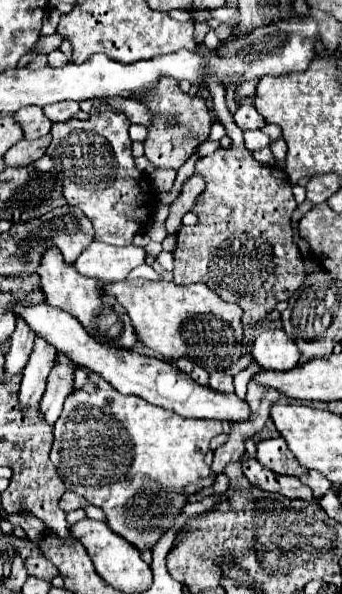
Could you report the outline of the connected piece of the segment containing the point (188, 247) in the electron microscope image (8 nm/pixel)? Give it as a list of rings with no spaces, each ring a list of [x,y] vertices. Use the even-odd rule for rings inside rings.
[[[222,85],[210,87],[210,97],[214,103],[214,111],[220,123],[226,129],[226,135],[232,139],[228,149],[218,149],[216,153],[198,159],[196,175],[204,177],[206,189],[200,193],[192,213],[198,217],[198,223],[192,227],[182,225],[176,233],[176,249],[174,249],[174,283],[176,285],[190,285],[190,283],[204,283],[214,289],[220,299],[228,303],[236,303],[244,309],[244,313],[262,313],[262,319],[274,311],[278,301],[288,301],[290,295],[302,285],[302,255],[292,241],[292,227],[290,217],[296,209],[292,183],[286,171],[270,165],[260,165],[250,151],[246,151],[242,143],[244,131],[236,127],[232,113],[226,107],[226,89]]]

